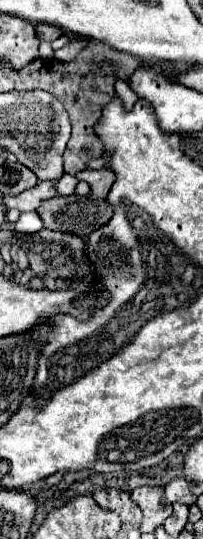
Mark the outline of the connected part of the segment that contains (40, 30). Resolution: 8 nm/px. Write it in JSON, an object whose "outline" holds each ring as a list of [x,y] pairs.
{"outline":[[[47,23],[37,25],[37,37],[41,37],[41,41],[55,41],[61,35],[63,35],[63,29],[57,29],[55,25],[47,25]]]}

